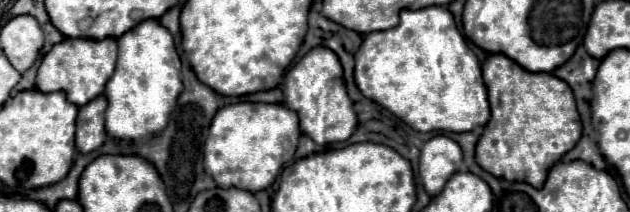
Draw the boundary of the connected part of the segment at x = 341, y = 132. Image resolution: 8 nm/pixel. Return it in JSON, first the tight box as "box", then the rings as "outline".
{"box":[283,46,357,144],"outline":[[[317,46],[311,52],[307,52],[285,74],[283,84],[285,106],[299,114],[301,132],[307,134],[311,140],[315,140],[317,144],[335,144],[345,142],[353,134],[357,126],[357,116],[353,110],[353,102],[345,90],[341,62],[333,50]]]}

